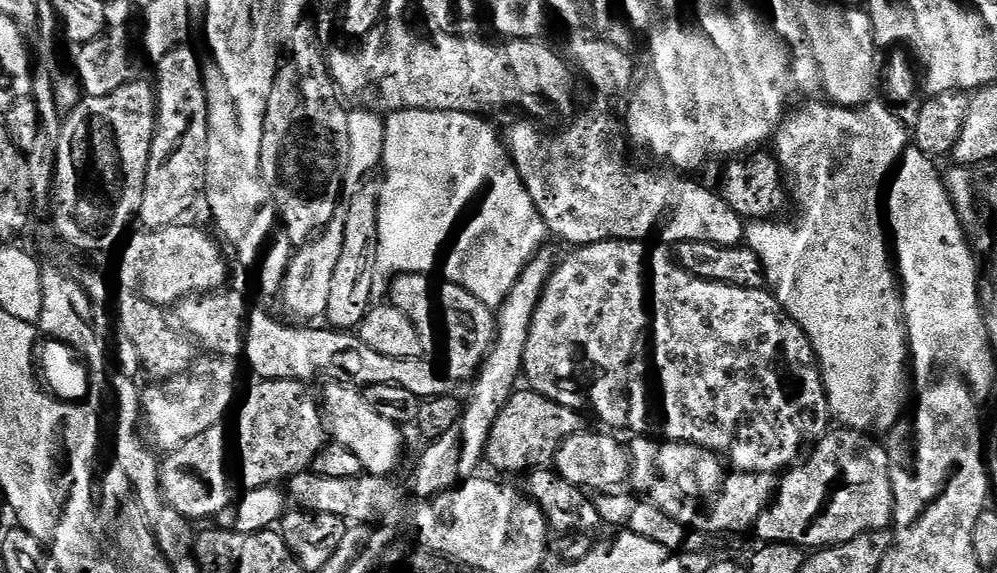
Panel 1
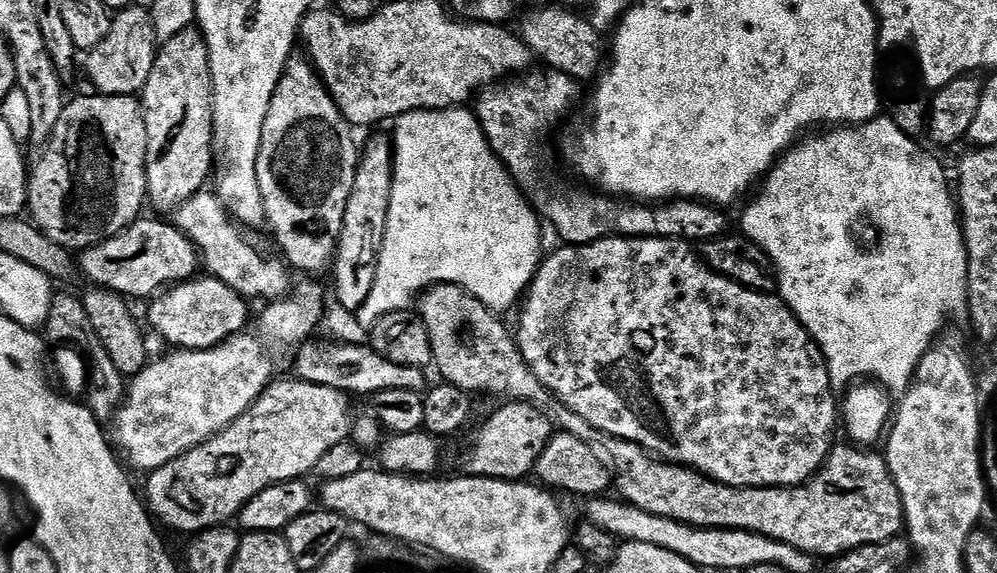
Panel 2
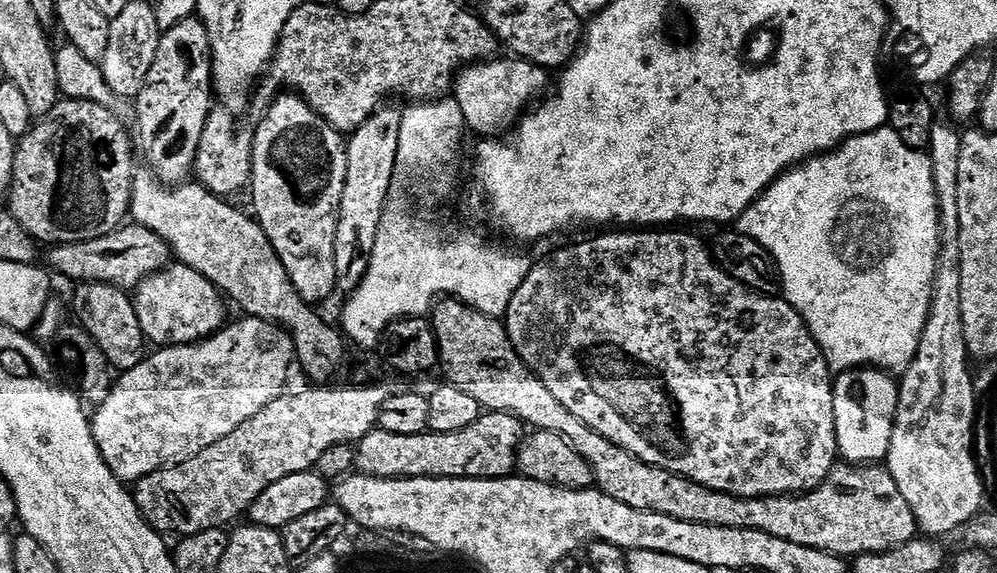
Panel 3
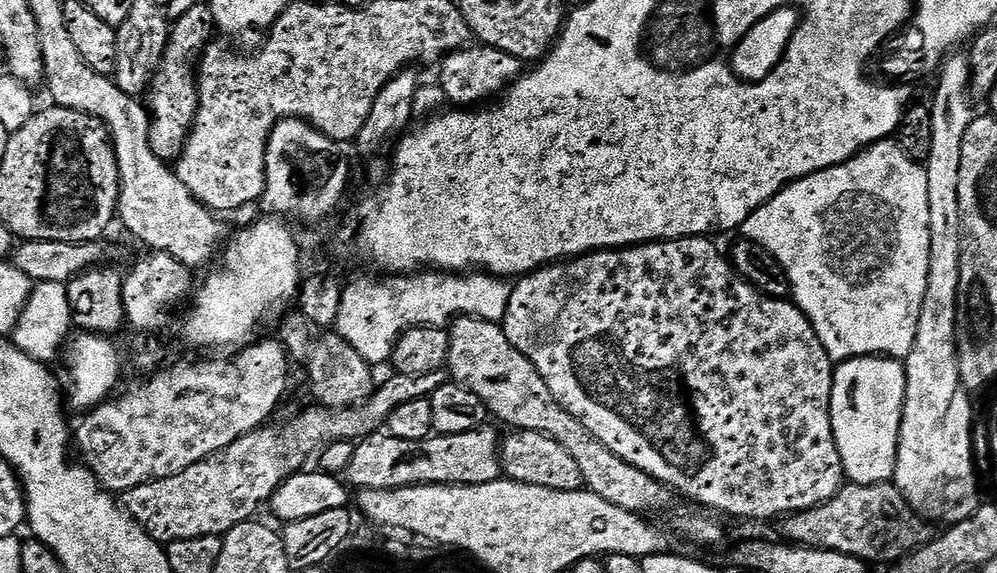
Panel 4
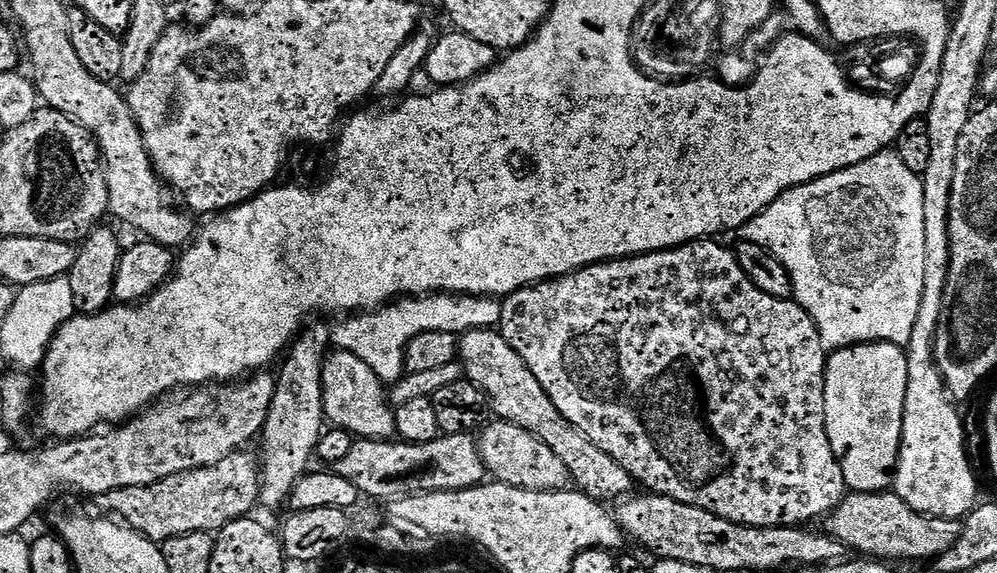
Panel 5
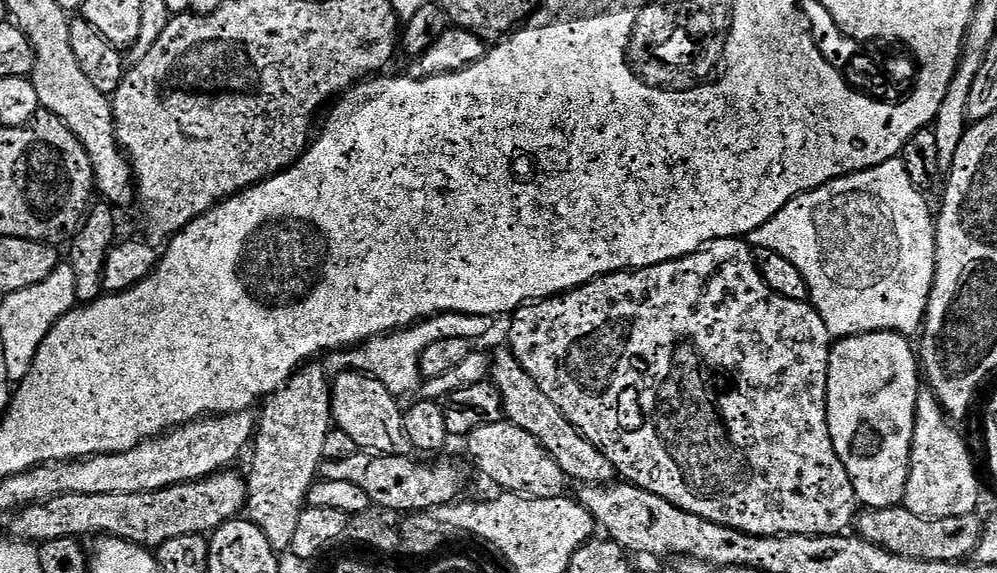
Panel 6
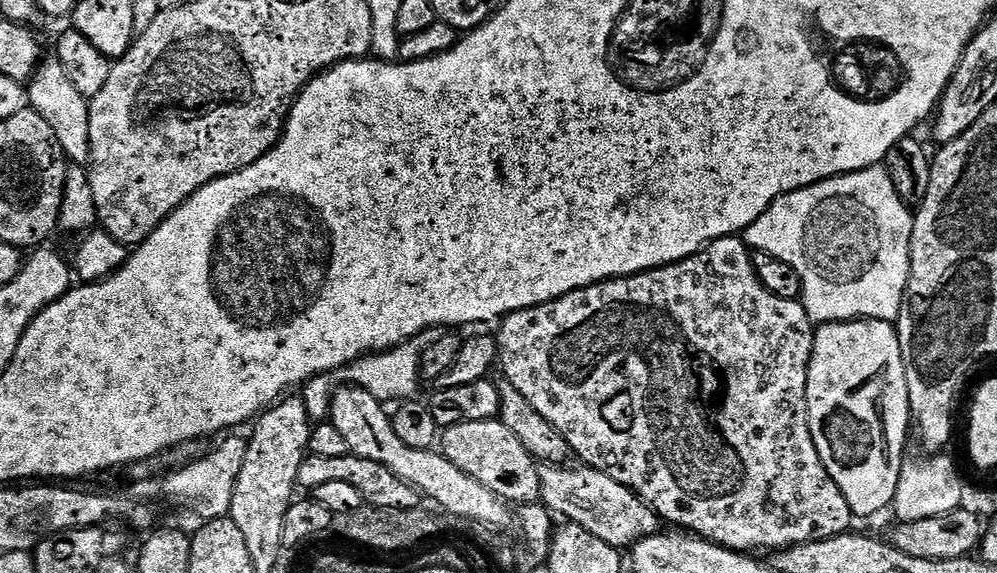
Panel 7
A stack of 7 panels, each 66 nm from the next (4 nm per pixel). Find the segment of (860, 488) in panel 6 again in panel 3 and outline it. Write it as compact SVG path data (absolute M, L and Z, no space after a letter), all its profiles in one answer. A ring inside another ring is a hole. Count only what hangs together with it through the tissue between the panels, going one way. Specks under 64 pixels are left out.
M858 368L839 373L832 393L839 459L852 466L876 466L887 461L900 393L897 381L879 368Z

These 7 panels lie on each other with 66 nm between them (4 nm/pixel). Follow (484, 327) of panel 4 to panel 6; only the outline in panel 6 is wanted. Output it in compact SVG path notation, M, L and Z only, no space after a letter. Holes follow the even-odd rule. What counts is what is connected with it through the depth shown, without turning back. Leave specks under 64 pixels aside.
M505 354L500 356L490 368L490 376L494 381L497 391L500 392L500 402L503 415L509 424L518 426L534 438L538 438L541 448L548 451L548 455L556 461L560 471L569 481L577 480L577 485L610 485L613 483L617 470L602 454L586 439L586 437L567 420L559 410L538 390L534 378L522 370L522 366L516 361L515 356Z

